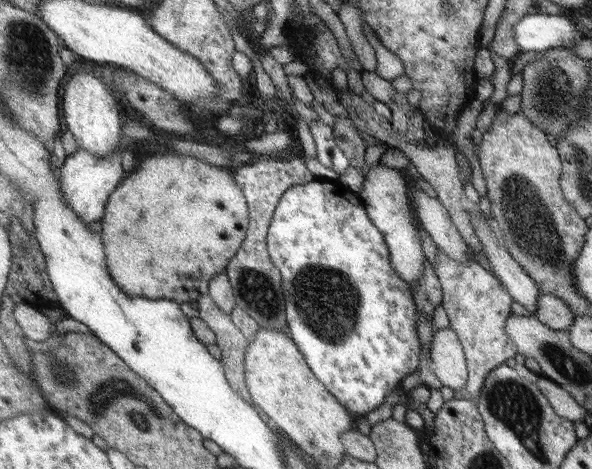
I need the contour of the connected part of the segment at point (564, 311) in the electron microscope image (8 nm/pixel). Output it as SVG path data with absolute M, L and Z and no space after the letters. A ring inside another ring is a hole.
M548 293L540 294L536 313L532 315L544 323L544 326L558 331L569 329L575 324L576 317L562 298L556 298L555 295Z

